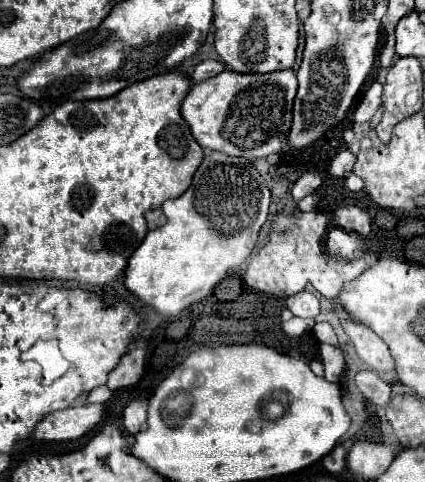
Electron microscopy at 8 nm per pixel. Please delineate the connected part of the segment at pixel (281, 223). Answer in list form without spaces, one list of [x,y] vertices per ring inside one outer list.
[[[342,207],[342,211],[336,209],[336,213],[332,215],[318,215],[316,211],[302,213],[300,219],[294,219],[292,215],[288,217],[276,215],[270,225],[270,239],[266,241],[266,245],[260,247],[258,255],[254,255],[254,259],[250,261],[244,273],[244,283],[254,291],[264,291],[278,297],[294,295],[310,283],[324,297],[336,299],[338,291],[342,289],[342,283],[356,279],[366,269],[366,261],[356,259],[352,263],[342,263],[326,259],[322,255],[322,241],[326,229],[333,225],[358,231],[360,235],[366,237],[370,233],[370,223],[372,219],[358,207]]]

